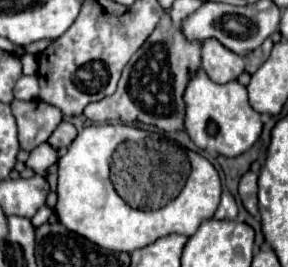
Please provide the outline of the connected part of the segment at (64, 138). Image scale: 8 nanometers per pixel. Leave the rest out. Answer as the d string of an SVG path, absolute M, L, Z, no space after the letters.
M62 121L62 123L56 127L56 131L50 135L48 143L50 143L54 149L66 149L66 147L76 139L76 135L78 135L76 127L74 127L72 123L68 123L68 121Z

